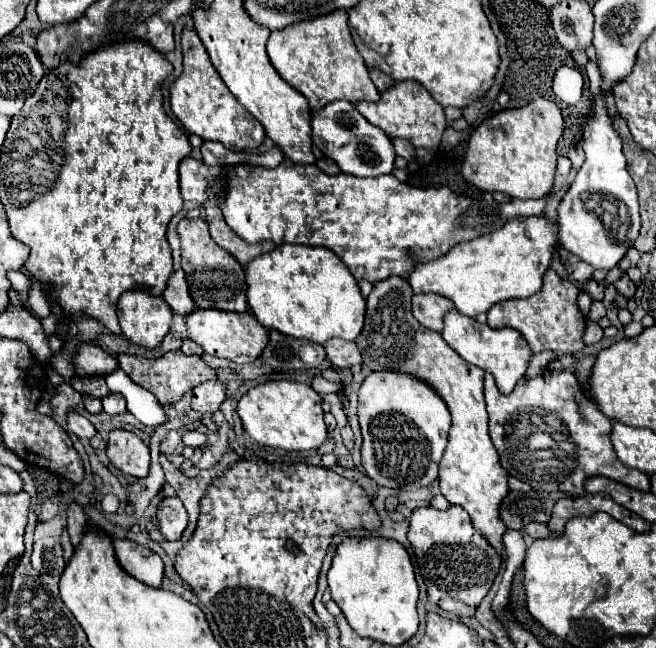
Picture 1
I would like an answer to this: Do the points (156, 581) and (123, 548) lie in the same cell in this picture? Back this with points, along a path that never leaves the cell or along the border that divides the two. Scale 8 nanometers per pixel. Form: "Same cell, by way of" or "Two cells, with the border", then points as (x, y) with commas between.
Same cell, by way of (138, 565)

